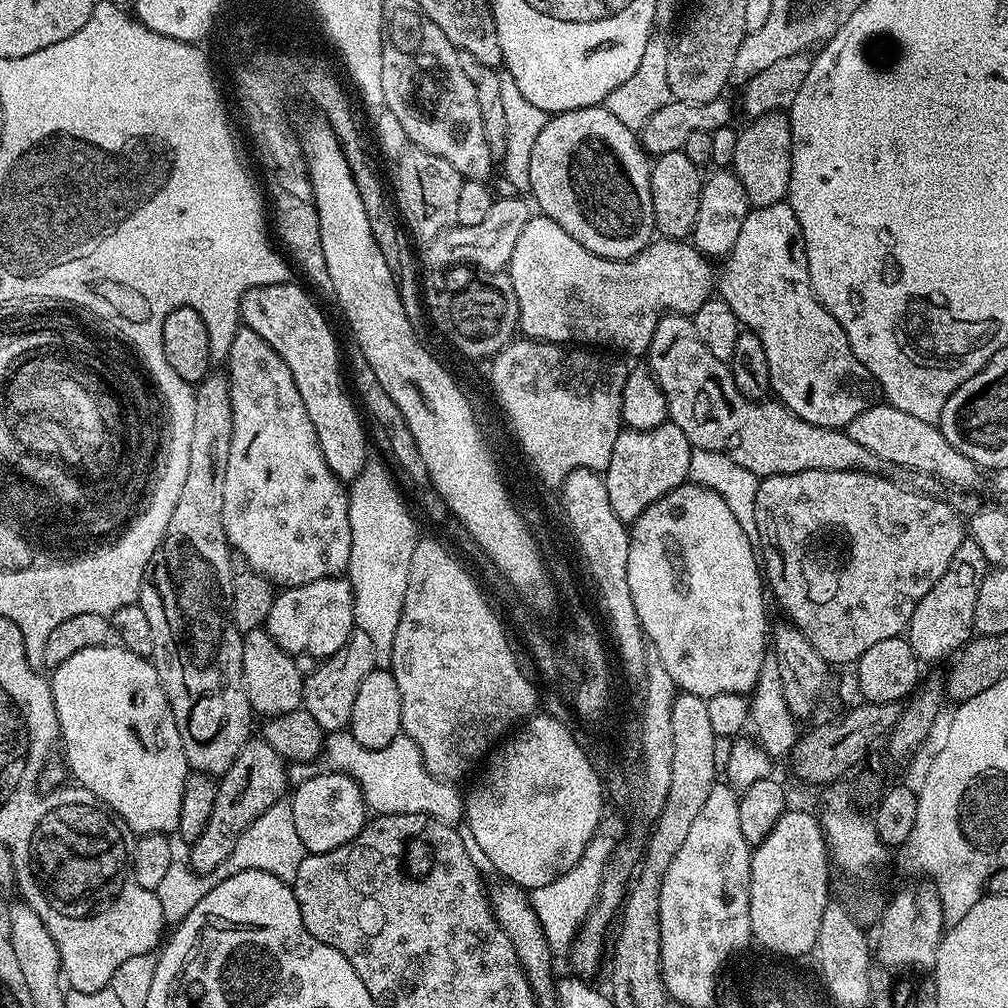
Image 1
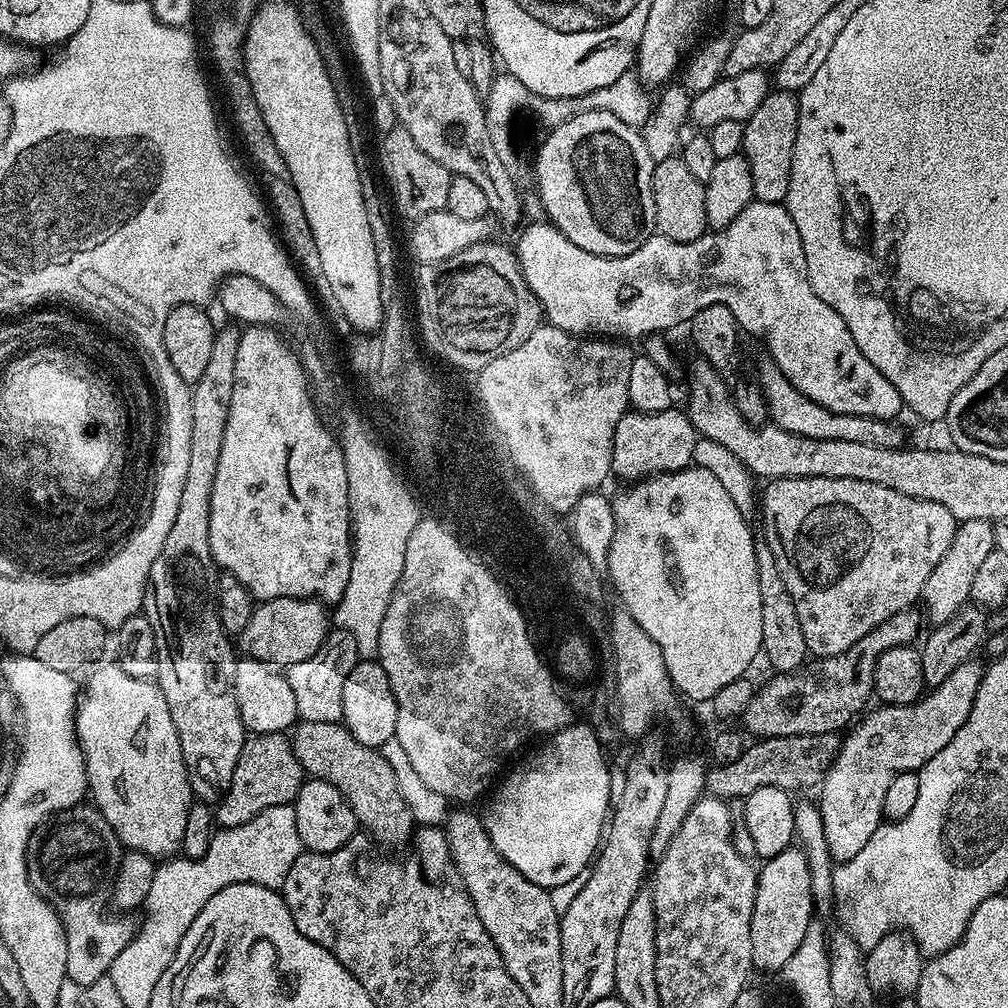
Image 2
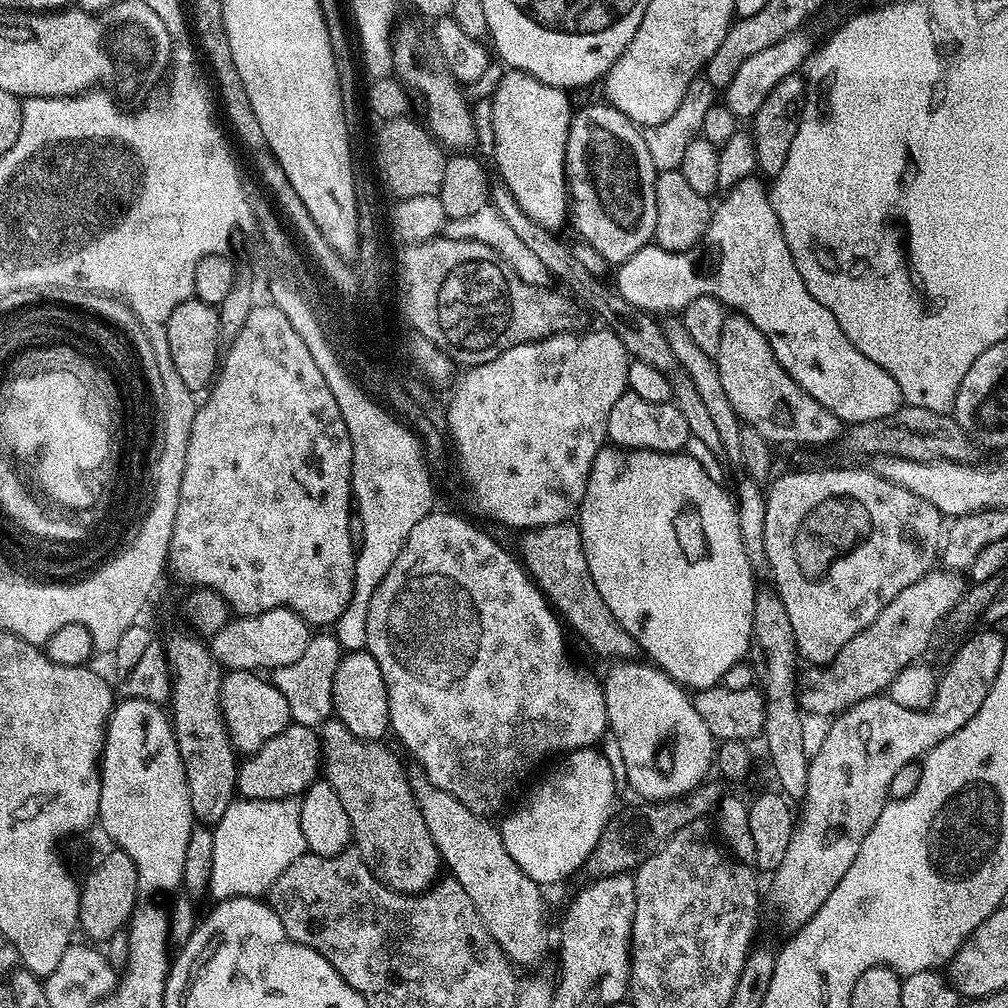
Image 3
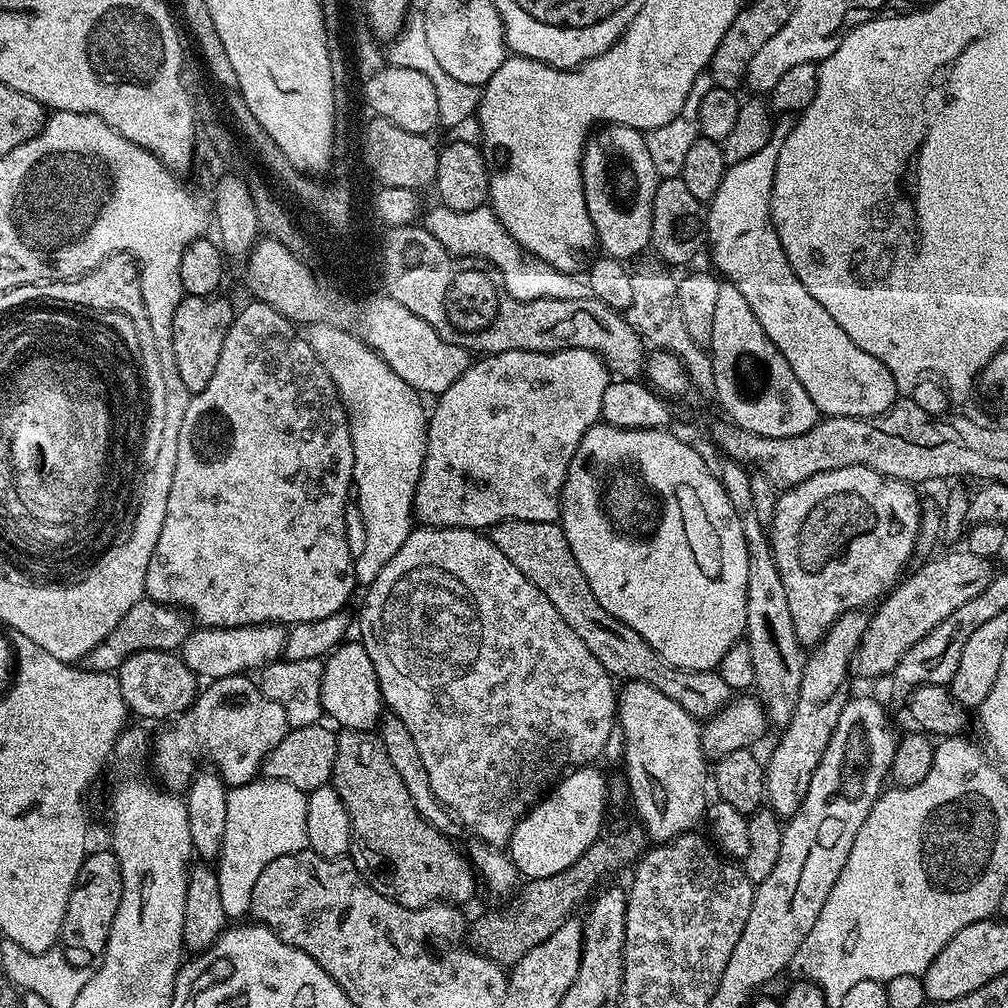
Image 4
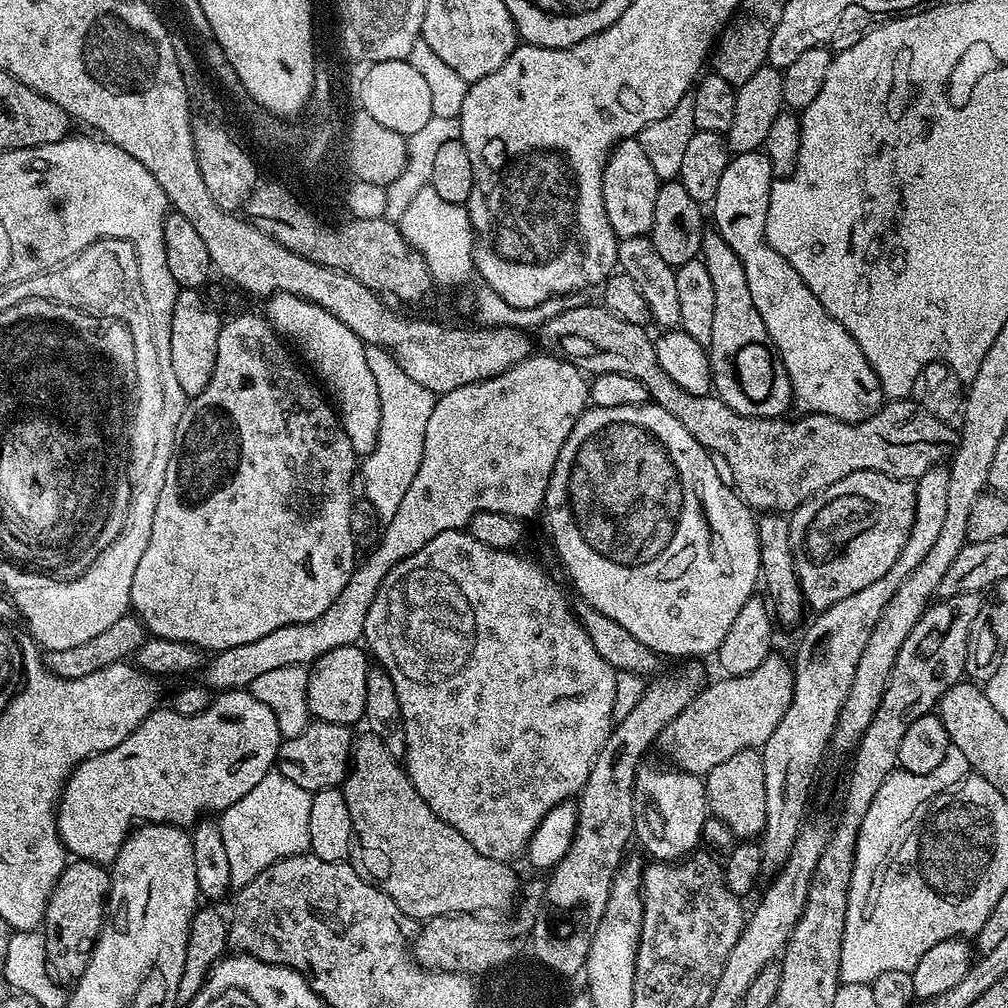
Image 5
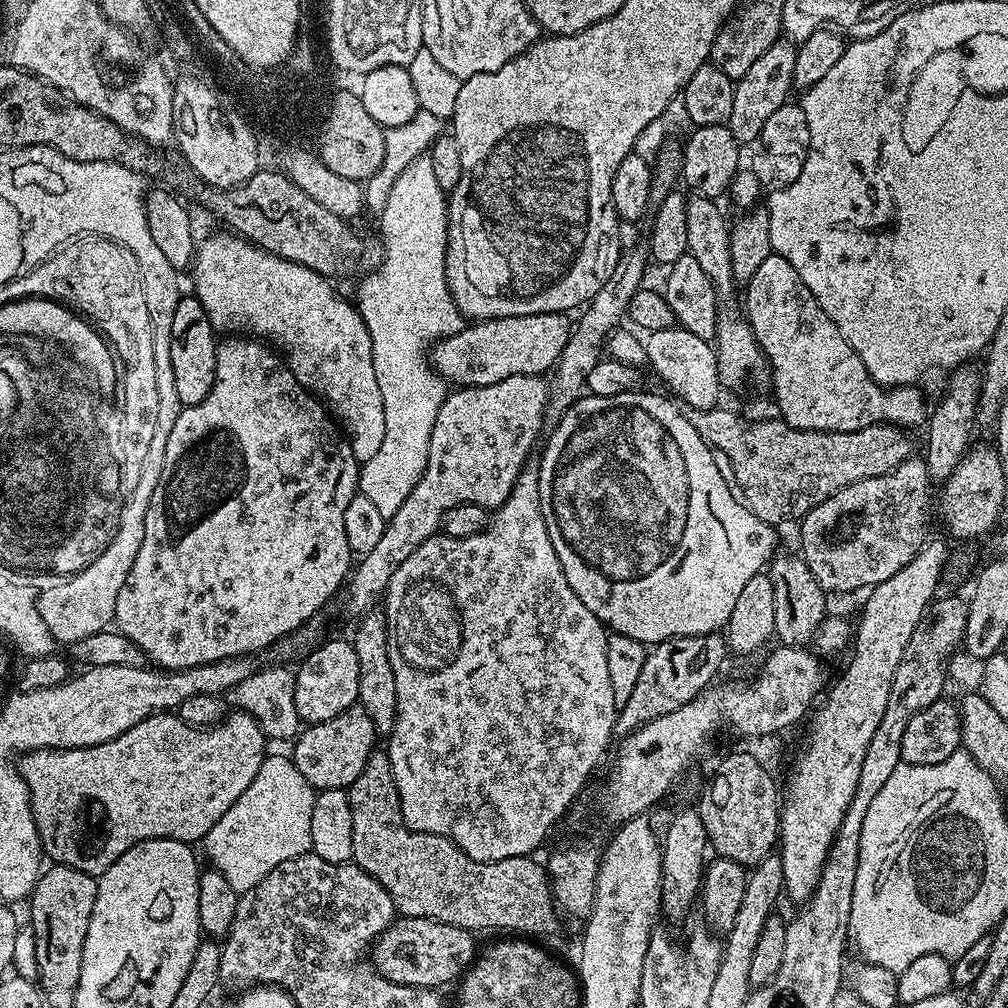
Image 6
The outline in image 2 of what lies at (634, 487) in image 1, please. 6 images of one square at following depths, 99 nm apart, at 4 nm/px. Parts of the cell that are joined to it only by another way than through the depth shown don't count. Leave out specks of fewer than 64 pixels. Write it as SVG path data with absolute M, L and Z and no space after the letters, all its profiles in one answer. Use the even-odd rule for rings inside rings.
M673 406L661 412L638 412L629 410L614 429L612 447L613 477L624 482L644 480L659 472L677 472L693 463L692 455L698 439L695 426L690 422L687 411Z

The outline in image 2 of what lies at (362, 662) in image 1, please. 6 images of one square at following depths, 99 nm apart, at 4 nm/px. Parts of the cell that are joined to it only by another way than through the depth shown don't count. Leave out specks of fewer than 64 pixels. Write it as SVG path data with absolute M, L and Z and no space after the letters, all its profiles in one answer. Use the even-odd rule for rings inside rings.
M333 627L324 645L310 658L302 662L287 665L286 675L290 682L290 690L294 690L294 702L298 702L298 717L310 722L343 721L342 714L342 686L346 686L346 674L354 670L360 660L358 646L354 646L354 637L346 634L346 630Z

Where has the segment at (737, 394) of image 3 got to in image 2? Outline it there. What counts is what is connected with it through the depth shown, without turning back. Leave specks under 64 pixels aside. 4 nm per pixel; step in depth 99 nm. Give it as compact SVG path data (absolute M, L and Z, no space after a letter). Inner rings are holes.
M764 358L764 361L761 362L758 381L764 392L765 402L768 404L768 415L771 423L777 424L782 430L790 430L790 434L802 434L802 438L822 438L823 440L831 438L837 442L863 442L869 446L905 447L904 432L899 428L899 423L870 418L869 416L859 416L858 414L838 414L818 406L818 402L806 398L806 394L798 391L770 358Z

